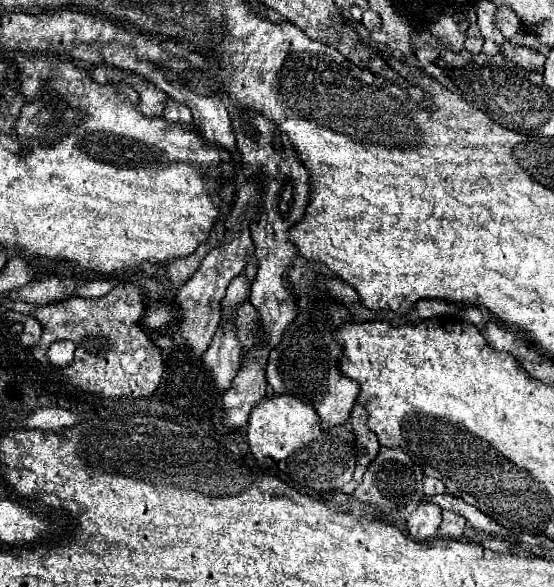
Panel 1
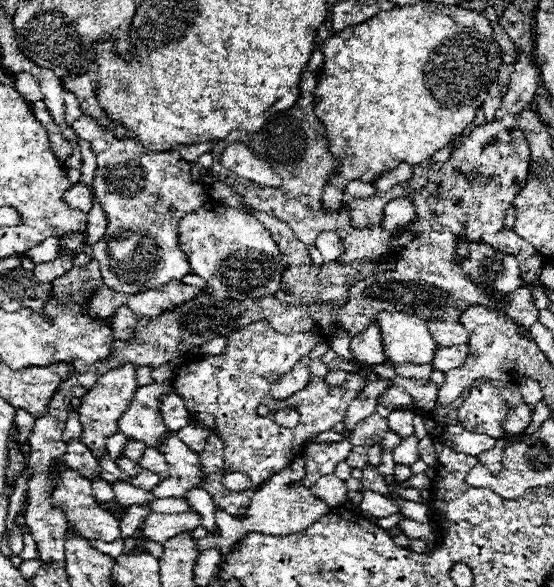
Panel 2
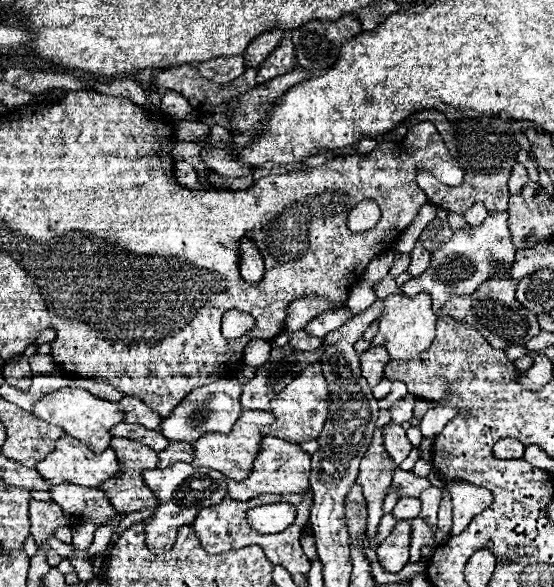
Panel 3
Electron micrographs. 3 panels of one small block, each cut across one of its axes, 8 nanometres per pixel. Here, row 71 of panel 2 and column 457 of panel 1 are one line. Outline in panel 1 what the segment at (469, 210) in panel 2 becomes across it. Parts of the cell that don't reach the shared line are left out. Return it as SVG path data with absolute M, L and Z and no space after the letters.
M444 510L442 512L442 524L440 524L440 530L438 534L440 536L450 536L450 538L460 538L462 532L464 532L464 526L466 526L466 520L460 516L460 514L454 514L450 510Z

